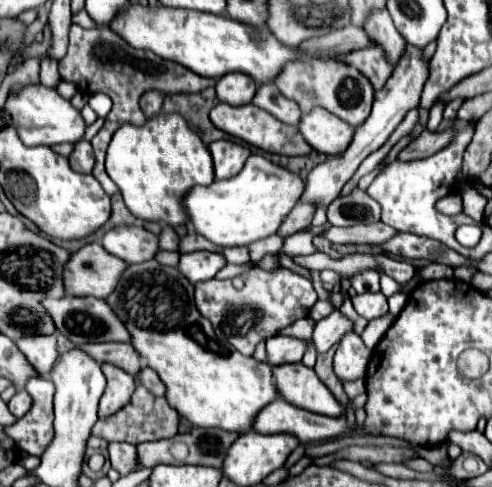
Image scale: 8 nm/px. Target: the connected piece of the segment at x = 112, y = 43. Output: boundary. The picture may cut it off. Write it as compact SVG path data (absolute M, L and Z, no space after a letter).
M75 24L71 26L71 32L69 32L67 56L59 62L59 74L67 82L71 80L81 94L87 92L91 96L91 94L103 92L113 100L113 108L111 108L109 116L105 118L103 128L91 140L93 150L95 150L95 166L93 166L91 174L97 178L97 182L103 186L103 190L109 196L119 192L119 188L105 172L105 150L111 142L111 136L123 124L143 126L147 122L147 118L143 116L143 112L139 108L139 98L143 96L143 92L157 90L163 94L181 94L181 92L193 94L193 92L201 92L209 86L215 86L213 78L203 78L177 62L169 62L169 60L155 56L153 52L131 48L127 42L123 42L119 36L115 36L115 32L111 32L109 28L85 30Z

